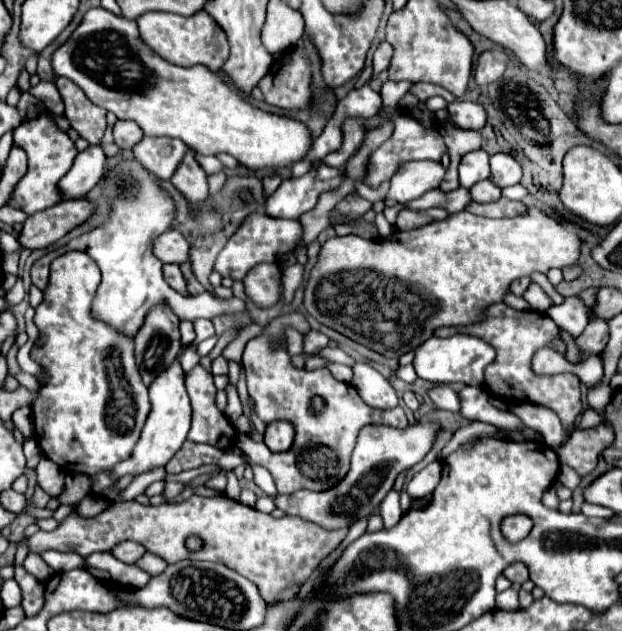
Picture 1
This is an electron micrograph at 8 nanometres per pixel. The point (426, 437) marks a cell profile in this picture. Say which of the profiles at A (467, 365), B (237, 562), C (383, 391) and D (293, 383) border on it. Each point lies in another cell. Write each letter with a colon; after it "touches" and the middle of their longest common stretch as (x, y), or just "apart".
A: apart
B: touches (315, 522)
C: apart
D: touches (349, 459)

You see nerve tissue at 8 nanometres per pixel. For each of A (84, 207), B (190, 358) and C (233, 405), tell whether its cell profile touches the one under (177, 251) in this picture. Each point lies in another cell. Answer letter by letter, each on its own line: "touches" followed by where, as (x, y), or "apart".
A: apart
B: apart
C: apart

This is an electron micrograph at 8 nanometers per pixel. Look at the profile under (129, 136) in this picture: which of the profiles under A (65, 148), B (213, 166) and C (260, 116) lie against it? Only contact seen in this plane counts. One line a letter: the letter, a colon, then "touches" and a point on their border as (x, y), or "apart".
A: apart
B: apart
C: touches (135, 123)

